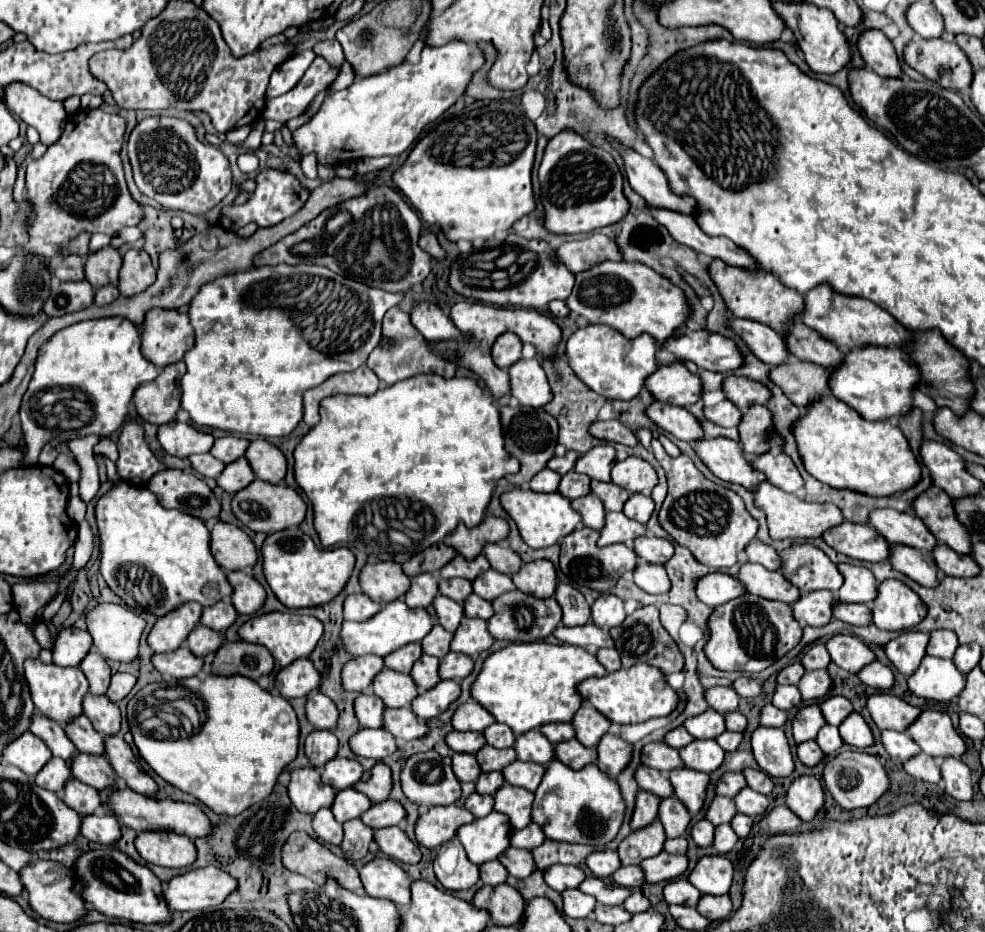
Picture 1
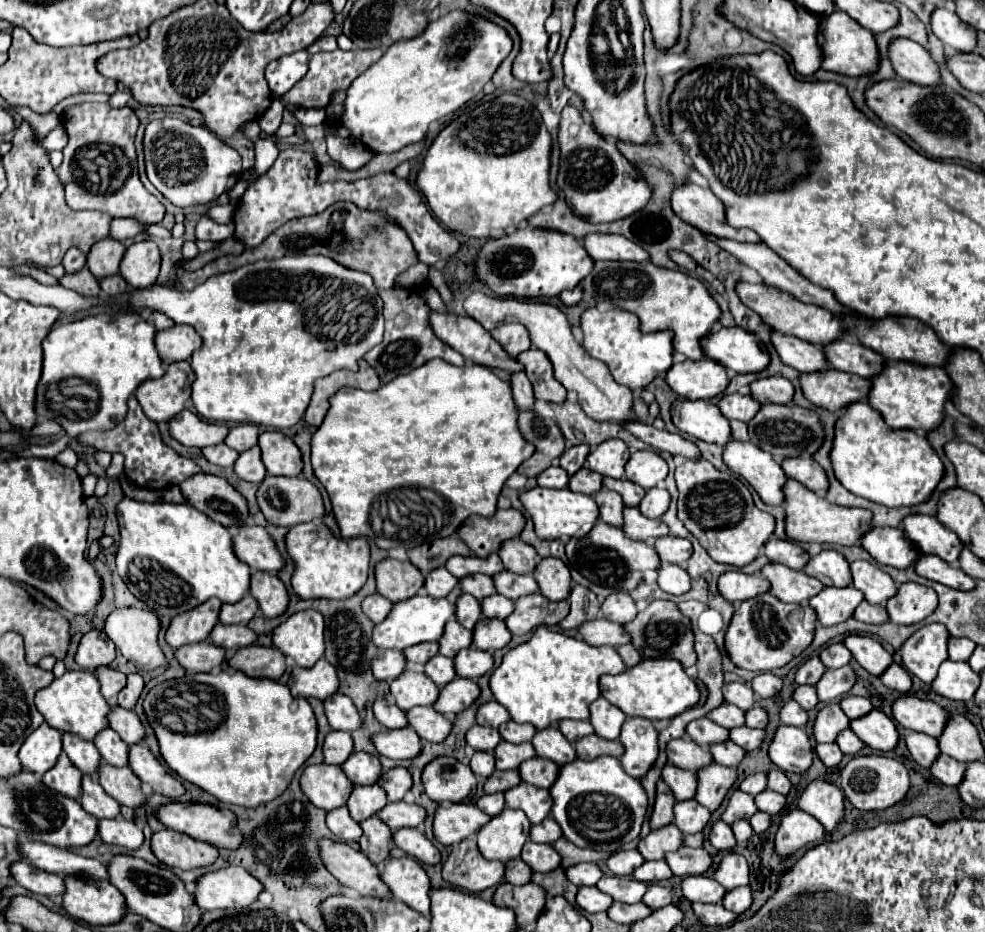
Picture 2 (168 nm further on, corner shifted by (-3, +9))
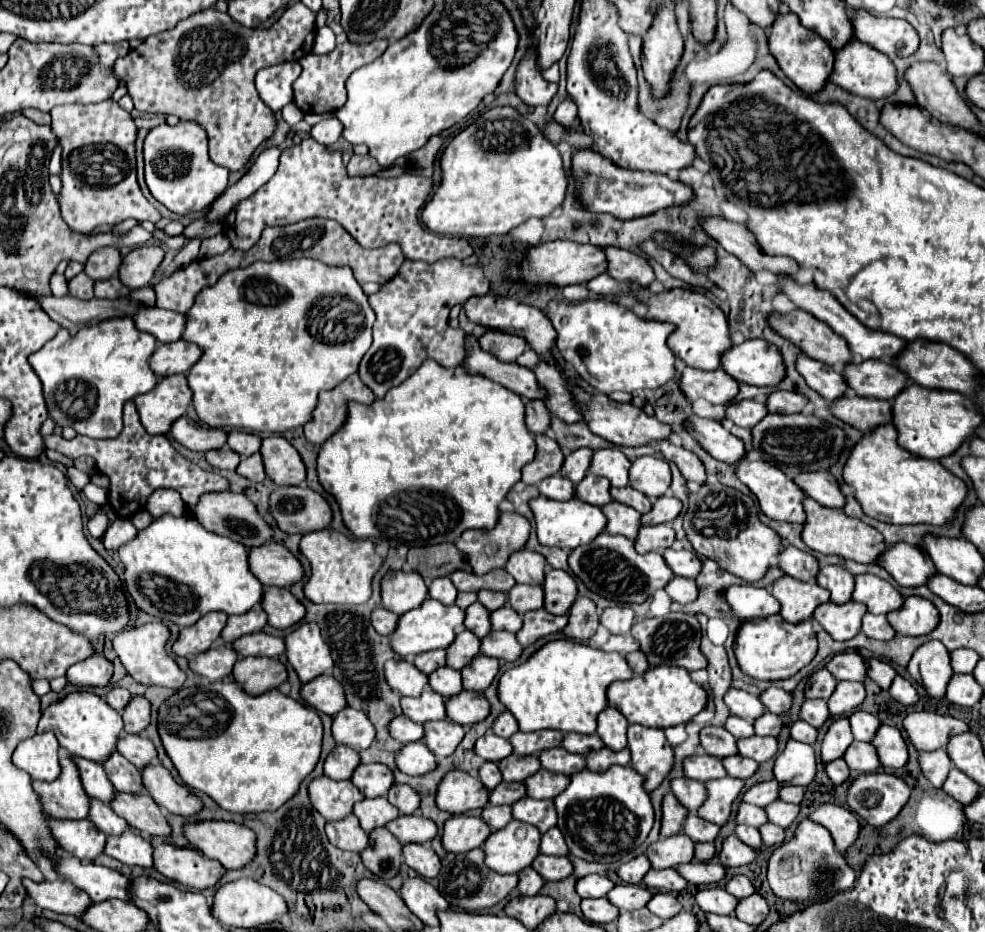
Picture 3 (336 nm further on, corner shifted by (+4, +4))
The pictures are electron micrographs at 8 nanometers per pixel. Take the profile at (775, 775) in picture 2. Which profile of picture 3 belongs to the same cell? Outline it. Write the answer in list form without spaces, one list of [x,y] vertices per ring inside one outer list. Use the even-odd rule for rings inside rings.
[[[782,785],[778,791],[778,799],[786,803],[800,803],[804,795],[804,787],[792,787],[792,785]]]

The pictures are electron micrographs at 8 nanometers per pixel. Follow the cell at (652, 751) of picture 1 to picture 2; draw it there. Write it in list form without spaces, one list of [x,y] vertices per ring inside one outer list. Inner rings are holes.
[[[687,738],[671,740],[667,744],[667,756],[671,764],[675,764],[677,768],[685,768],[685,770],[701,770],[713,764],[711,752]]]

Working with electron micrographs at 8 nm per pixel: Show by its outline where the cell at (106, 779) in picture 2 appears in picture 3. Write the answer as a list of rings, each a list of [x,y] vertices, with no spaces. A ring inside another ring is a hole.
[[[118,791],[110,807],[114,809],[114,813],[124,817],[128,825],[140,829],[142,833],[160,835],[160,837],[170,835],[170,827],[166,823],[164,811],[154,803],[154,799],[148,793],[130,795],[130,793]]]

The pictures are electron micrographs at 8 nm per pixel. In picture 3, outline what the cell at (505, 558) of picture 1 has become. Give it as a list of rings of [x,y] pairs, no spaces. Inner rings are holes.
[[[516,551],[514,557],[510,557],[504,565],[504,569],[514,577],[516,583],[526,585],[540,585],[544,581],[544,567],[546,559],[540,553],[534,551]]]

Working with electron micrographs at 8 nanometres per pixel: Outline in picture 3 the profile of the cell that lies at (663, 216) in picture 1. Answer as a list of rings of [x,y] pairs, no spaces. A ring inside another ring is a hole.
[[[778,275],[778,283],[780,283],[780,289],[782,293],[802,311],[814,315],[816,319],[828,323],[838,335],[842,335],[846,341],[848,341],[848,347],[852,351],[854,357],[858,359],[886,359],[886,357],[896,357],[906,341],[904,339],[898,339],[896,335],[886,335],[884,331],[870,331],[868,327],[864,327],[862,323],[858,323],[858,319],[854,319],[854,315],[850,315],[836,299],[834,295],[830,295],[830,291],[824,291],[824,289],[818,289],[814,283],[808,283],[808,285],[802,285],[798,283],[794,277],[790,275]]]

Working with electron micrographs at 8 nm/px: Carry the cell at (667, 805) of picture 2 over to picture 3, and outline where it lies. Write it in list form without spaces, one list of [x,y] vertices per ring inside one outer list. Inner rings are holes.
[[[666,793],[666,799],[662,799],[662,827],[660,837],[670,837],[674,833],[682,831],[682,821],[688,815],[688,811],[682,813],[682,805],[676,801],[672,793]]]

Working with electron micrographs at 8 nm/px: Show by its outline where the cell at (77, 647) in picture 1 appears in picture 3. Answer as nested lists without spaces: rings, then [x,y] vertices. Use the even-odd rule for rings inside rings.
[[[94,653],[90,655],[90,659],[72,665],[66,673],[66,679],[76,687],[108,685],[110,677],[112,677],[112,663],[102,653]]]

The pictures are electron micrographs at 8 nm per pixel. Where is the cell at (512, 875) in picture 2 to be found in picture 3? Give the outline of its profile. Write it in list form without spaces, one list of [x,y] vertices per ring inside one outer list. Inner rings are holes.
[[[526,867],[518,873],[518,887],[516,889],[520,895],[536,895],[542,885],[544,885],[544,879],[532,867]]]

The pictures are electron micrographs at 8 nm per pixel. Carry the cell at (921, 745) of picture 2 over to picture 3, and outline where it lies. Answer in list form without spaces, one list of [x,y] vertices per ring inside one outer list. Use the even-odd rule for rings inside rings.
[[[938,749],[938,751],[918,751],[918,763],[920,763],[920,769],[924,773],[924,777],[936,787],[940,789],[948,771],[950,771],[950,757],[946,755],[944,749]]]

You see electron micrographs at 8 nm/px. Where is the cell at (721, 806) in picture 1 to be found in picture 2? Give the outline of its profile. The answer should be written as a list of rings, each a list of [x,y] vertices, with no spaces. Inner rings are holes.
[[[735,790],[733,796],[729,798],[727,810],[723,812],[723,822],[733,824],[735,820],[751,818],[755,812],[757,812],[757,806],[755,806],[753,796],[751,796],[751,794],[745,794],[745,792],[741,792],[741,790]]]

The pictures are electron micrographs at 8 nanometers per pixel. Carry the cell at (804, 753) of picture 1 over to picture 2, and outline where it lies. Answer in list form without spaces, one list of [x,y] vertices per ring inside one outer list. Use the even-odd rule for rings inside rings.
[[[817,744],[815,752],[817,752],[817,756],[823,760],[823,764],[827,768],[835,768],[843,760],[843,754],[841,754],[841,750],[839,750],[837,744]]]

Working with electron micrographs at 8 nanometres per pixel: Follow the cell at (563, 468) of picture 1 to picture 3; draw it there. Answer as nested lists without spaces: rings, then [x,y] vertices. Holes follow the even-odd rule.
[[[576,449],[572,451],[566,459],[564,459],[564,465],[560,469],[560,475],[570,479],[574,485],[580,483],[584,479],[584,475],[588,473],[588,467],[590,467],[590,459],[592,459],[592,449]]]

